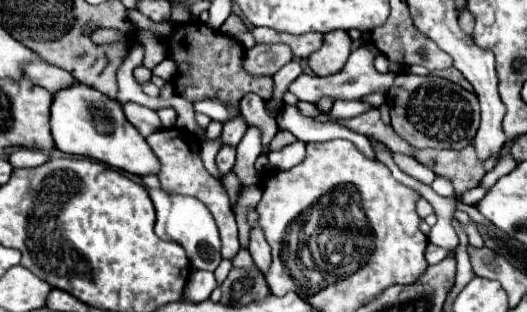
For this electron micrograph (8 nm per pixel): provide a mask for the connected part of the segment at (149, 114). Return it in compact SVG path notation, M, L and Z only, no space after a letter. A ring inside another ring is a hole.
M132 102L130 104L122 104L122 108L124 108L126 118L138 128L138 132L142 136L150 136L152 132L158 132L162 128L160 118L158 118L158 114L154 110L144 108L140 104L132 104Z

